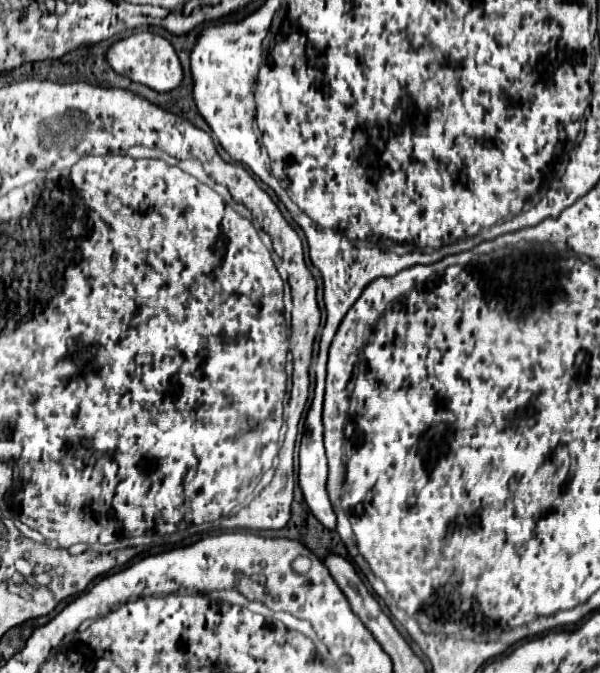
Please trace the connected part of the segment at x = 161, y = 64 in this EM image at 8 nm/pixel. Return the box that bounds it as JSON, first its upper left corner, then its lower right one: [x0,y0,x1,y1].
[107,33,183,93]

